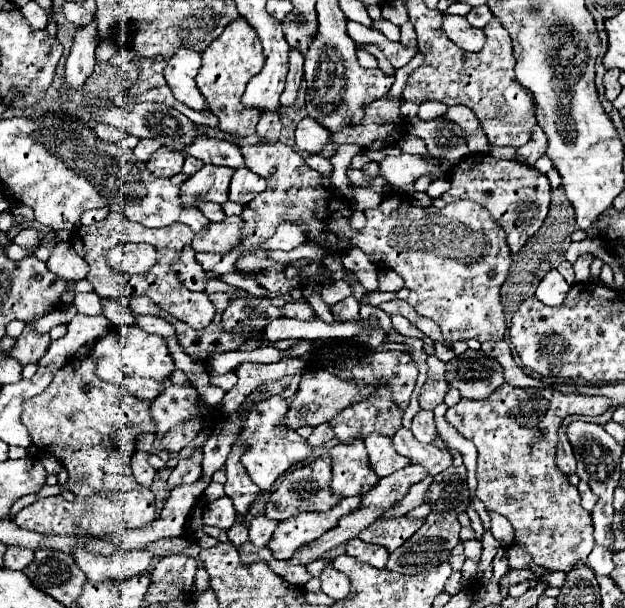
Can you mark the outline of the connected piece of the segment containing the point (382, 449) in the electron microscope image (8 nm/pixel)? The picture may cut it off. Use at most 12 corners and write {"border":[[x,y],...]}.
{"border":[[364,438],[370,466],[380,478],[410,464],[392,438]]}

